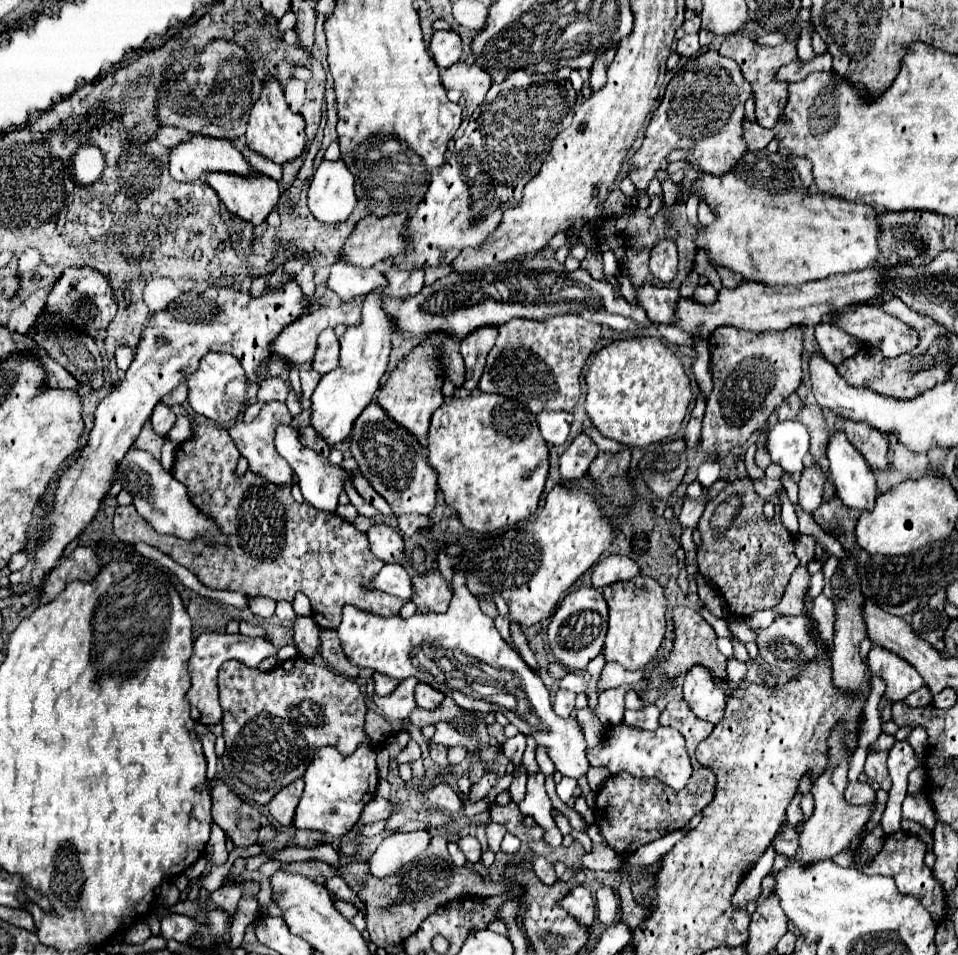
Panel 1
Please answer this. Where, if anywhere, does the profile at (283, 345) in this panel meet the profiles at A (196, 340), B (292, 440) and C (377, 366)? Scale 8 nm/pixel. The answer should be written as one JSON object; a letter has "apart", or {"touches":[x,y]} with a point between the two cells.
{"A":{"touches":[280,332]},"B":"apart","C":{"touches":[361,314]}}

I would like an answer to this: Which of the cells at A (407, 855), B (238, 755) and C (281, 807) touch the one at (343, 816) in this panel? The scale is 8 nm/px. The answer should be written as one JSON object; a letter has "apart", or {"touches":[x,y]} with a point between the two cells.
{"A":"apart","B":{"touches":[334,747]},"C":{"touches":[298,802]}}

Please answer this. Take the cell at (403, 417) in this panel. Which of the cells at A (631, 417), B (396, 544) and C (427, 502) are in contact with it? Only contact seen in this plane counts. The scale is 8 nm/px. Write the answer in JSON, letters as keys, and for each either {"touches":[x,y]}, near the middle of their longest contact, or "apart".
{"A":"apart","B":"apart","C":{"touches":[399,425]}}

